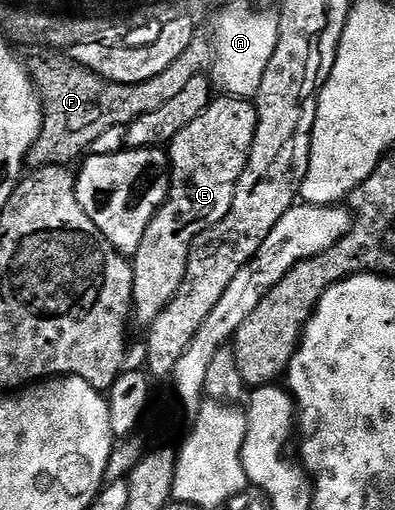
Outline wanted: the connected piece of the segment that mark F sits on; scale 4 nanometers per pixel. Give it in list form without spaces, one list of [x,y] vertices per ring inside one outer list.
[[[198,34],[190,42],[190,47],[167,70],[162,70],[158,78],[137,84],[110,82],[78,66],[60,50],[33,51],[29,55],[32,57],[26,60],[26,67],[32,85],[40,94],[44,121],[40,133],[28,150],[27,167],[35,170],[46,166],[71,165],[71,160],[79,161],[91,149],[95,139],[106,133],[106,130],[112,127],[124,128],[142,118],[142,114],[150,114],[150,110],[158,110],[158,106],[171,102],[190,83],[190,78],[203,76],[209,71],[212,45],[213,41],[207,35]]]

